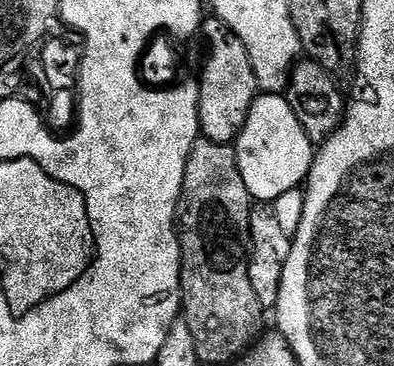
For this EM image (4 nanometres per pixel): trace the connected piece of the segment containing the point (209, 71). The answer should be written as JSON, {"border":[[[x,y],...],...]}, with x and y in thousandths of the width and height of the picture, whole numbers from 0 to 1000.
{"border":[[[525,44],[515,55],[508,90],[510,98],[523,98],[523,123],[533,137],[518,145],[518,175],[508,191],[513,235],[503,262],[503,350],[510,372],[525,385],[561,396],[594,396],[629,325],[629,303],[640,292],[645,268],[660,254],[650,205],[640,194],[640,161],[629,161],[629,139],[619,117],[609,117],[602,96],[556,46]]]}

